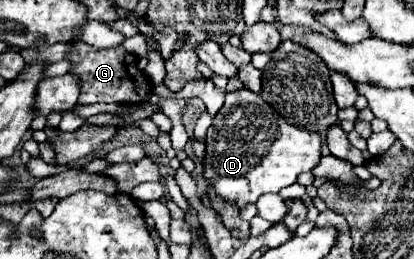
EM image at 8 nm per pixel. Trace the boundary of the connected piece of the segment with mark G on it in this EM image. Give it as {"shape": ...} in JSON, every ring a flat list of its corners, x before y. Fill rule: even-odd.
{"shape":[[76,43,66,59,72,61,72,73,82,77,82,91,78,105,90,103,144,103,152,91,146,75,138,69,138,59,128,53,122,45,110,49,98,49,86,43]]}

